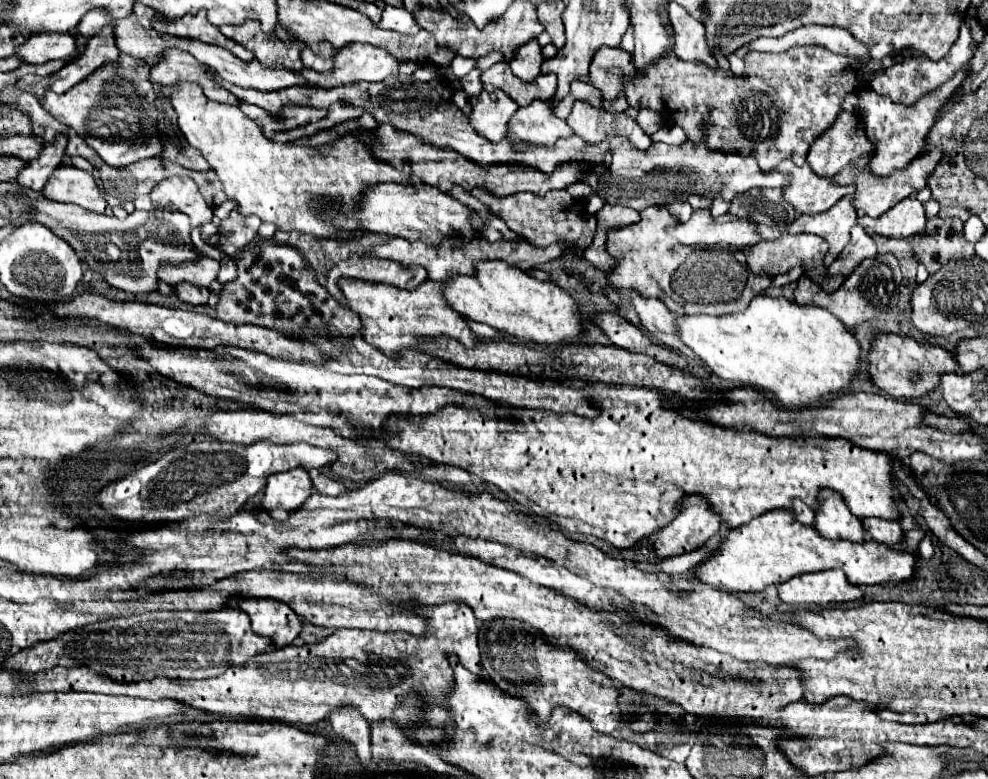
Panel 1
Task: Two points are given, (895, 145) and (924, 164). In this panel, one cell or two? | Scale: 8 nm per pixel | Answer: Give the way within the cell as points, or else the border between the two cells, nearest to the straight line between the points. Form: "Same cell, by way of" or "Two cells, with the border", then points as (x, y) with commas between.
Two cells, with the border (868, 164), (874, 174), (886, 176), (886, 174), (891, 174), (895, 169), (902, 169), (902, 166), (907, 166), (914, 158), (928, 150), (929, 147)

